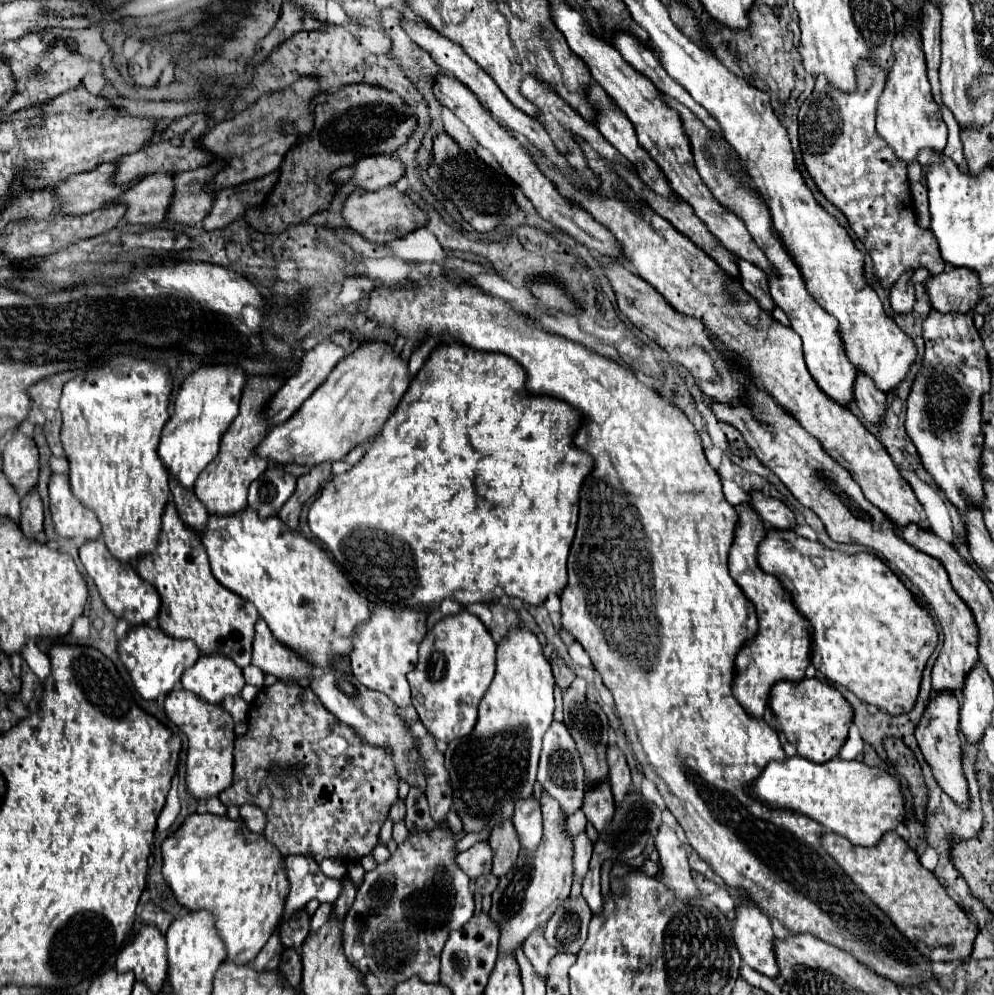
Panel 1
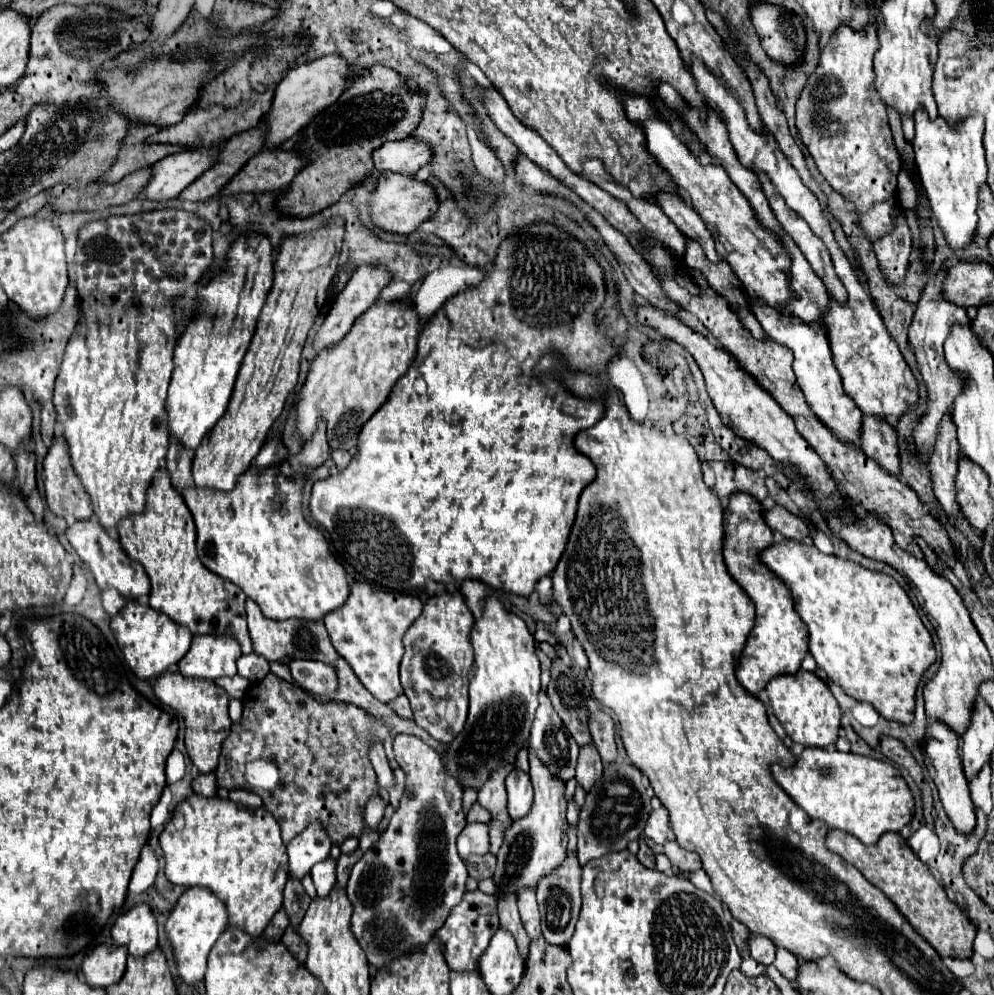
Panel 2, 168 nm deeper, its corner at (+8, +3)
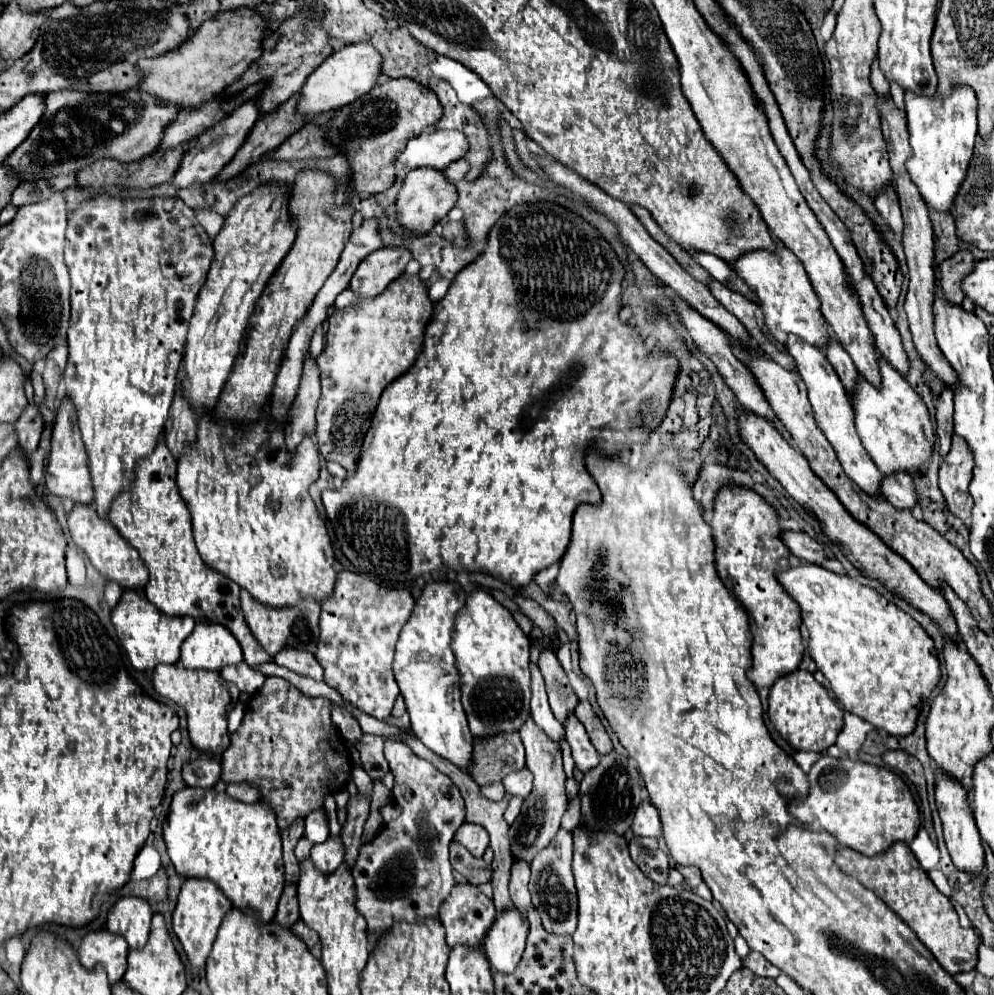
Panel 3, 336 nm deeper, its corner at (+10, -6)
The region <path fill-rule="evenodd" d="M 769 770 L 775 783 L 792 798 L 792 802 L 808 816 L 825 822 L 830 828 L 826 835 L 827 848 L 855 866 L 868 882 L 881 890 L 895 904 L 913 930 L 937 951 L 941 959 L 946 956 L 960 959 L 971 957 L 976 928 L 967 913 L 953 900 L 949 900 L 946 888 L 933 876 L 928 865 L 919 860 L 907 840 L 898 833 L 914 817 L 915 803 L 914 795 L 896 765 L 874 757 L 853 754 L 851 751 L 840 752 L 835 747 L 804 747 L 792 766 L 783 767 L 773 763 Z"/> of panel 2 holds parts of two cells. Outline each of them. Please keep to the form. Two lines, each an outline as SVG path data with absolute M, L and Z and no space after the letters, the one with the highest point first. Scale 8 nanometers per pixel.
M804 747L792 766L783 767L773 763L769 770L780 789L784 790L788 797L792 798L792 802L802 808L808 816L825 822L830 829L852 834L865 845L875 844L885 832L900 832L914 817L914 795L902 778L899 768L890 762L853 754L851 751L840 752L835 747Z
M829 829L826 845L843 860L855 866L875 888L881 890L895 904L913 930L937 951L941 959L946 956L960 959L971 957L976 928L967 913L953 900L949 900L946 888L933 876L928 865L919 860L907 840L898 832L885 832L875 844L865 845L848 832Z

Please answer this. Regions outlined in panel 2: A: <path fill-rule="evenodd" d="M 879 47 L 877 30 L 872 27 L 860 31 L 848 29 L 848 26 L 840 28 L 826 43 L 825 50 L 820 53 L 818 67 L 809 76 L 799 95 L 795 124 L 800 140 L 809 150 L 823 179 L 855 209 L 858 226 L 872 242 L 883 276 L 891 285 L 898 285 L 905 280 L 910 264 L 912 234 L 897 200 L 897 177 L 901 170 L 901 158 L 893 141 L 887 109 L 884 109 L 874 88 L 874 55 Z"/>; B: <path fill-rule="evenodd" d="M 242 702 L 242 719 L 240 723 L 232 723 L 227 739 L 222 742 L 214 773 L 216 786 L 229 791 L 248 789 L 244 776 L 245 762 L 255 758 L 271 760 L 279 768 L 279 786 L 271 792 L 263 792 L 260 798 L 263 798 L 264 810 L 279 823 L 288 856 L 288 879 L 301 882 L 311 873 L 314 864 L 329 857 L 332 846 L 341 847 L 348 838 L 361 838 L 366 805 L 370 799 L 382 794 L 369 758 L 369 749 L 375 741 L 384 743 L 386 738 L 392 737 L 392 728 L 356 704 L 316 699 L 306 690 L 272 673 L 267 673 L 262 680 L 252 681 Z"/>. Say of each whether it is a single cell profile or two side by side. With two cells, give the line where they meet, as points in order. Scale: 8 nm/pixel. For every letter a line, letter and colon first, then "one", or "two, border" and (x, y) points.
A: two, border (902, 211), (896, 219), (896, 227), (893, 231), (872, 243)
B: two, border (286, 845), (312, 823), (318, 823), (322, 827), (332, 845)

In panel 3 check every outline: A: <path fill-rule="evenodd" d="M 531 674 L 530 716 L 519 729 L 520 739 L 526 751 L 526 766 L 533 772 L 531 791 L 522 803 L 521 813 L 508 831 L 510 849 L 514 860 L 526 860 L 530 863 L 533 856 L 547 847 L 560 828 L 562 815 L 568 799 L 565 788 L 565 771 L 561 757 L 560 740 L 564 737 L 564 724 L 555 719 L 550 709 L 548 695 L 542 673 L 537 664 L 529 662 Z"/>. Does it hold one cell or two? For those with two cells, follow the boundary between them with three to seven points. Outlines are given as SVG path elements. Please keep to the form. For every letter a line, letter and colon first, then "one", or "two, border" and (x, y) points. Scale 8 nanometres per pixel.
A: two, border (530, 716), (543, 731), (559, 744)

